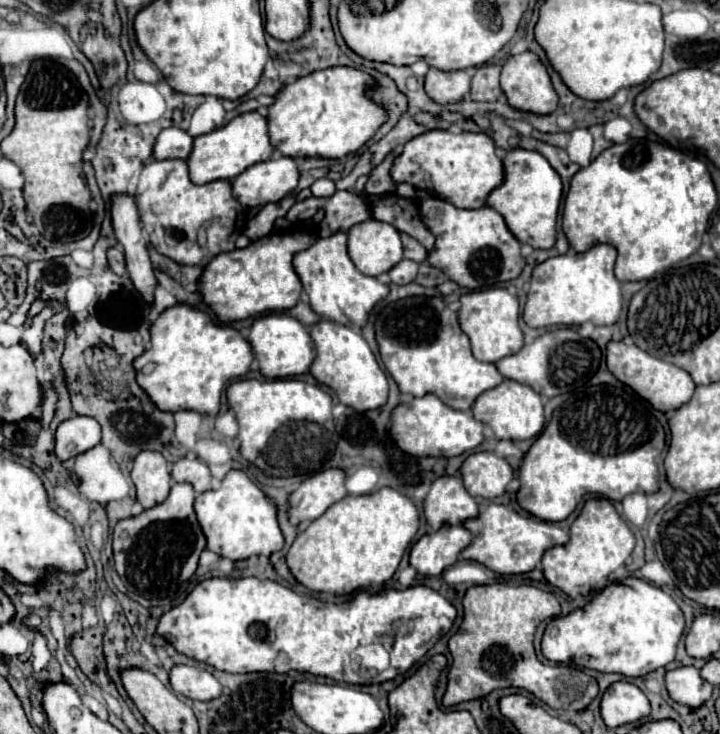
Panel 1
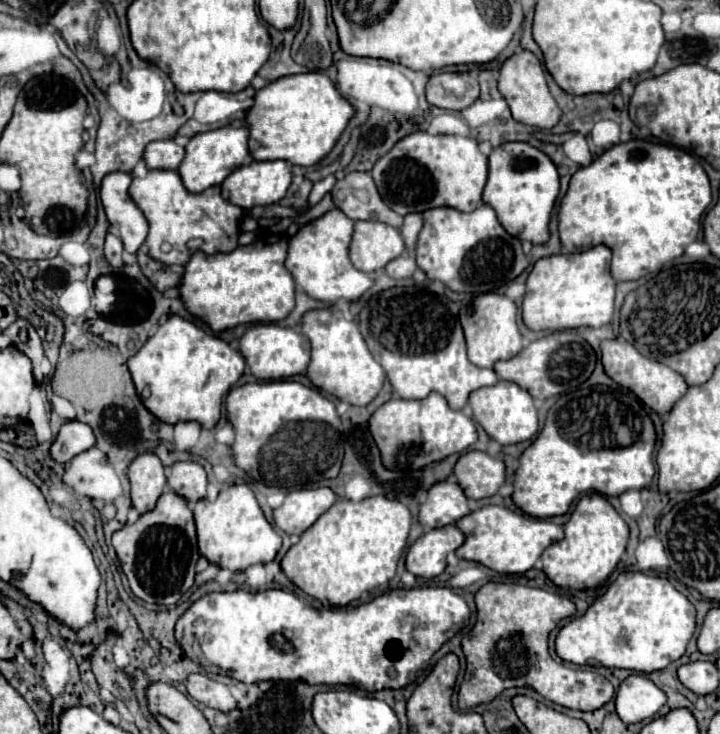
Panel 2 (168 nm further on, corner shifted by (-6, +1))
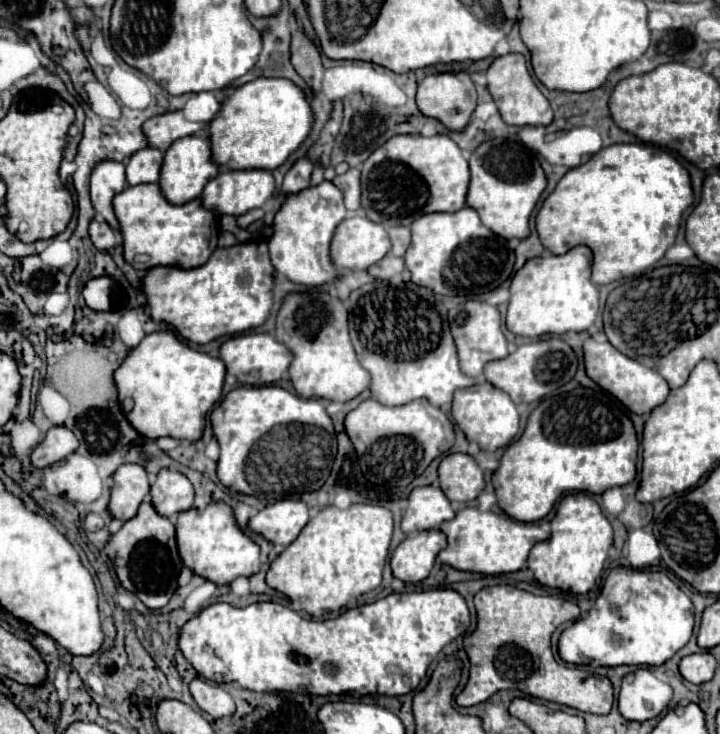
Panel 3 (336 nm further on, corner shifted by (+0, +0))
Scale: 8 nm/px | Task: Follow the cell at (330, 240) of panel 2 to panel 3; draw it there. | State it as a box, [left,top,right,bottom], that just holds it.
[267,180,343,286]

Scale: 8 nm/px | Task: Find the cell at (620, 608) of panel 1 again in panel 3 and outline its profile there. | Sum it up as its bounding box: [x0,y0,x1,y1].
[559,566,693,666]

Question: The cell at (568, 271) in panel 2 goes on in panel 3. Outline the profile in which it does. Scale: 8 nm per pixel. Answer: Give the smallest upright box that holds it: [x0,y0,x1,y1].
[505,246,599,338]

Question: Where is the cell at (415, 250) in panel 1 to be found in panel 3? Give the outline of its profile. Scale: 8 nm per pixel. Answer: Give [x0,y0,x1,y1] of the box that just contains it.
[333,168,361,210]

